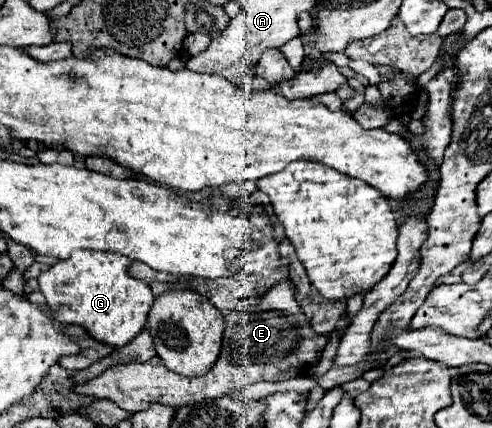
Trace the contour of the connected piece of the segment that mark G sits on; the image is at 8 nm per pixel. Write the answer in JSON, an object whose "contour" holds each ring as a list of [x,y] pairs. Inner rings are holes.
{"contour":[[[76,250],[70,258],[50,266],[38,276],[38,282],[52,318],[60,324],[78,324],[92,338],[112,348],[128,344],[144,328],[154,302],[150,286],[132,278],[128,264],[130,260],[116,252]]]}

